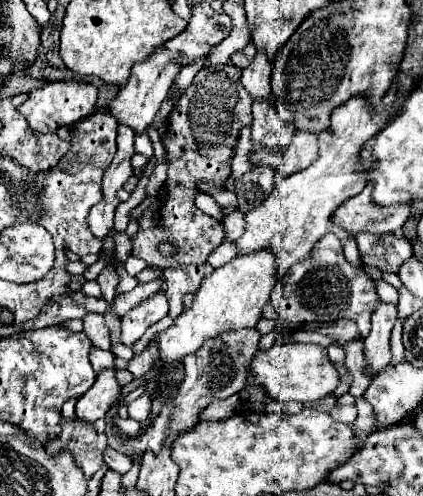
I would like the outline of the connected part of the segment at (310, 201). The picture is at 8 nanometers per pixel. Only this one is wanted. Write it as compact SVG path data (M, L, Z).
M354 96L342 108L332 112L332 124L318 136L320 158L302 172L296 172L288 178L274 177L274 192L252 212L246 214L244 234L236 240L238 254L250 254L258 250L270 250L276 256L276 276L284 278L288 268L300 260L304 260L312 246L328 232L334 232L342 246L346 258L354 266L364 266L356 248L356 240L352 240L342 228L338 228L330 218L332 212L346 202L348 198L360 194L366 186L368 172L356 172L360 162L360 150L366 140L380 132L380 128L390 120L394 108L378 114L378 108L362 102L362 96Z

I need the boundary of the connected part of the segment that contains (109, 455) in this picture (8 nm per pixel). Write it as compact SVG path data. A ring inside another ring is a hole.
M106 448L106 452L104 452L104 462L106 462L112 470L116 470L116 472L120 472L120 474L124 474L124 472L128 472L128 470L132 468L132 462L130 462L126 456L122 456L120 452L112 450L112 448Z

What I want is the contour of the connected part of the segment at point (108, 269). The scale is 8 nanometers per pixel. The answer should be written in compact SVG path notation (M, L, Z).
M112 262L105 266L96 281L101 288L101 297L108 303L112 302L116 294L116 287L118 284L119 274L117 267Z

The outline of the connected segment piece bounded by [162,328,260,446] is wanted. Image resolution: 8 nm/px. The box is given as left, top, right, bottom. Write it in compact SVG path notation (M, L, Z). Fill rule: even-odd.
M254 328L224 332L218 338L206 340L206 344L194 352L194 356L184 358L184 380L178 386L178 394L174 396L174 412L170 412L170 432L166 432L166 440L162 446L172 446L174 440L194 428L200 422L200 412L214 400L224 400L228 396L238 394L246 386L246 368L258 350L260 334Z

